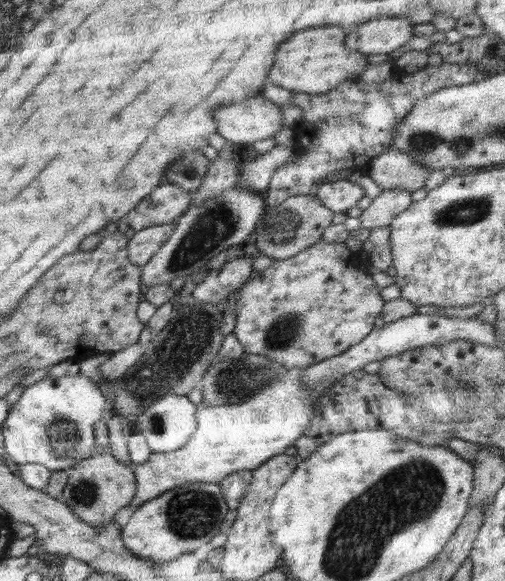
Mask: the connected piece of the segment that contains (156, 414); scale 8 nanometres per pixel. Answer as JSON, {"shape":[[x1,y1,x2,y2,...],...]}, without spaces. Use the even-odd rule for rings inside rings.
{"shape":[[167,393,148,402,141,414,138,414,137,427,153,452,173,452,184,447,196,431,196,410,197,405,188,400,186,395]]}

